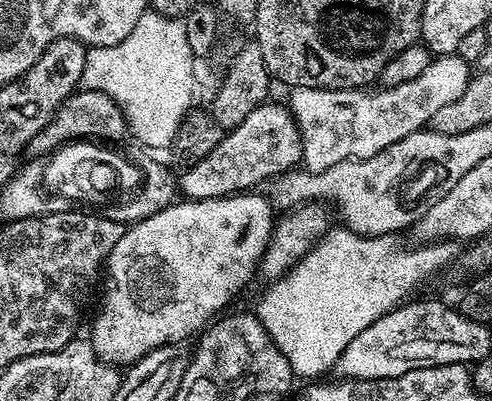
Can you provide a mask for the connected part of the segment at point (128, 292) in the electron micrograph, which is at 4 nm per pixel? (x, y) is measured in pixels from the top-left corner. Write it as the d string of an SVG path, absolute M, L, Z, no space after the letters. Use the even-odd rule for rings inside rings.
M259 191L235 193L231 197L218 197L217 199L205 199L204 201L179 199L168 205L167 208L162 209L159 213L154 213L153 216L146 217L144 221L134 222L134 224L124 232L123 238L117 243L117 247L113 247L113 251L107 256L105 262L107 294L103 297L103 306L100 307L99 314L96 315L95 322L91 325L91 334L89 334L90 343L97 351L99 358L116 367L130 367L134 365L136 361L140 361L145 354L151 353L157 347L182 342L184 339L187 339L187 336L189 336L194 329L200 328L199 330L202 330L204 326L216 316L214 313L217 312L218 309L225 308L226 305L234 299L235 292L237 292L251 276L253 278L256 276L259 261L263 258L263 252L269 243L273 228L273 216L271 217L273 205L268 198L267 201L259 194Z

